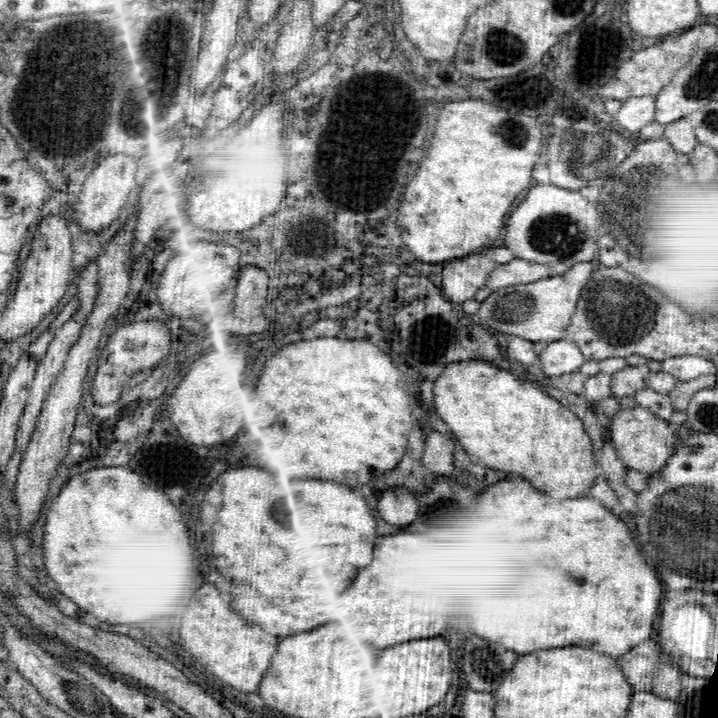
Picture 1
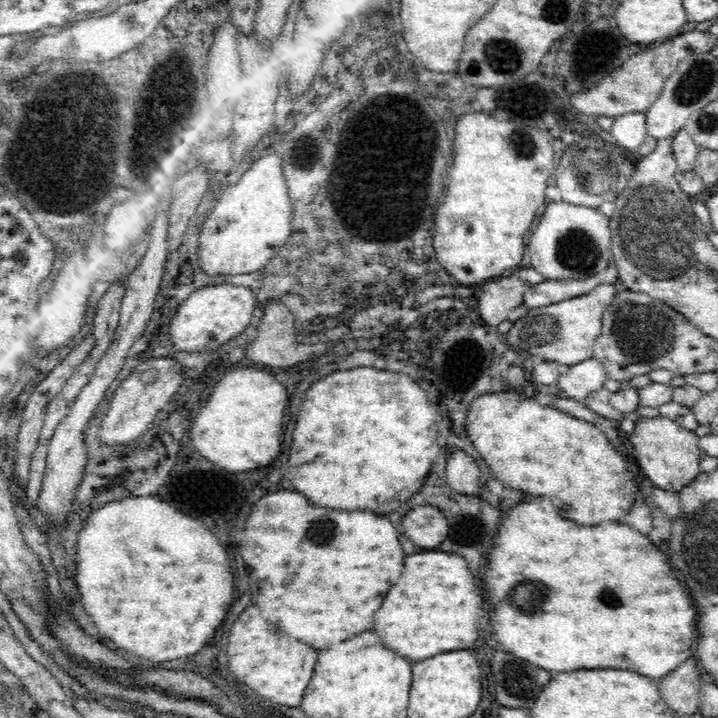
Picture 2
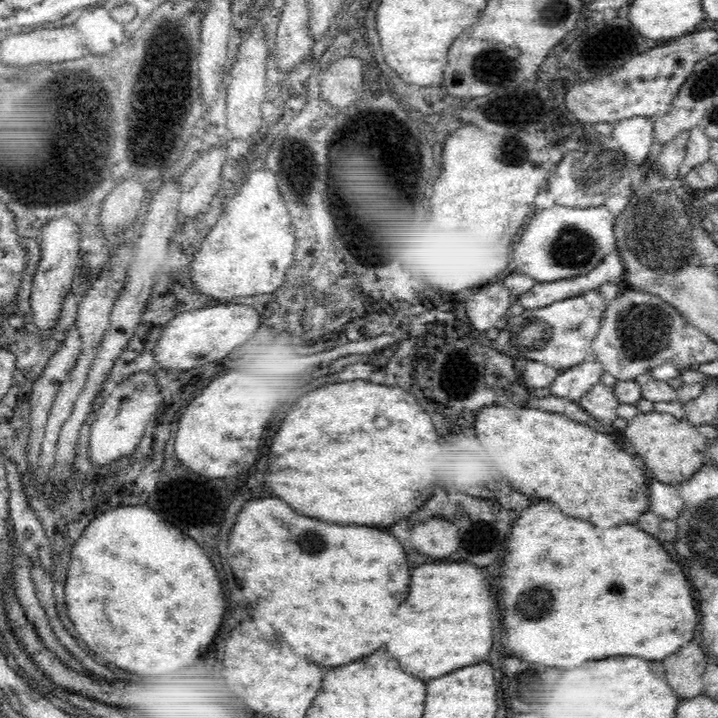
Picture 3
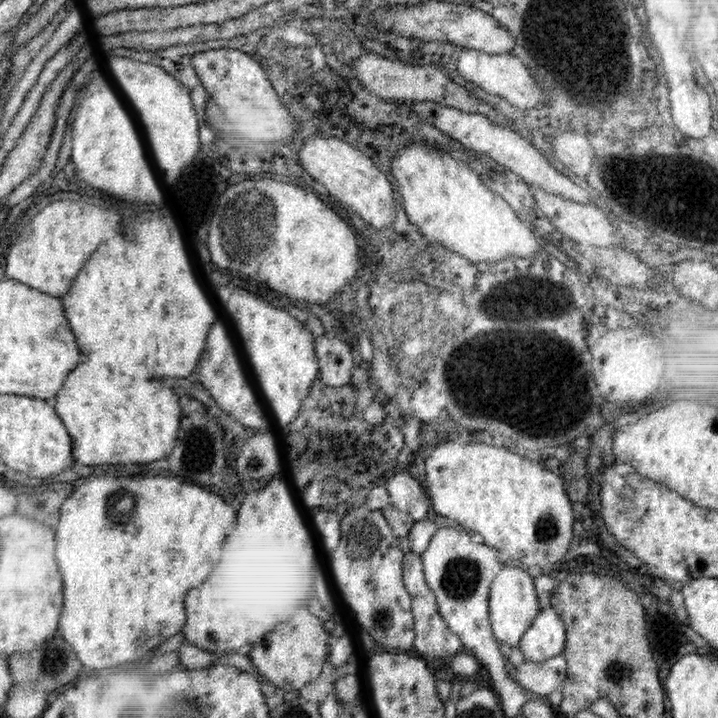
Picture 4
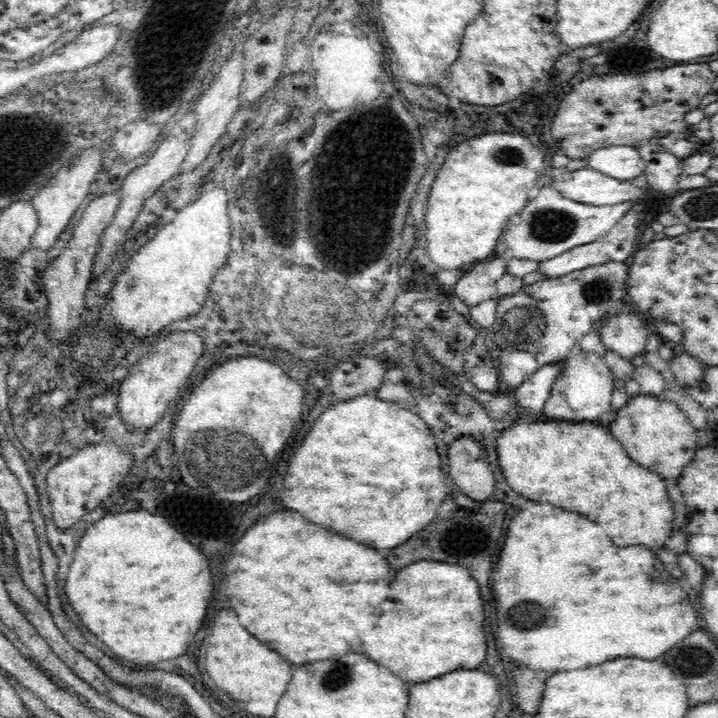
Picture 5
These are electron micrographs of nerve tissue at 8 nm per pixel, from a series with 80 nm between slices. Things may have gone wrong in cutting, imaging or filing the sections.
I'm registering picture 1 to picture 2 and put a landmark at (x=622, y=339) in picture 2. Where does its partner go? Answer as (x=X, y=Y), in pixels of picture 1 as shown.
(x=601, y=319)

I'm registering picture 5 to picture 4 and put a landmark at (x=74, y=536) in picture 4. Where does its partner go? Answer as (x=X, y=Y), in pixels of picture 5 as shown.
(x=562, y=655)

